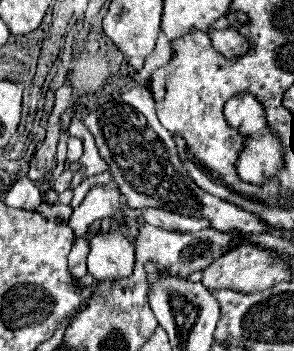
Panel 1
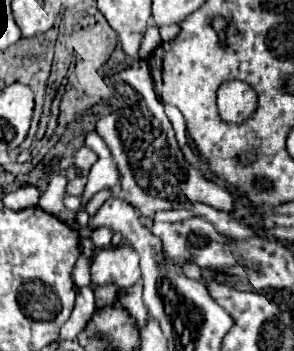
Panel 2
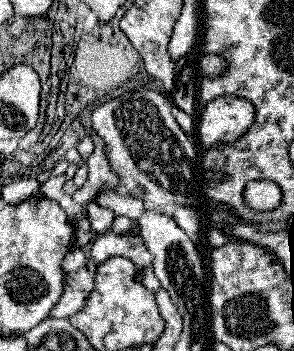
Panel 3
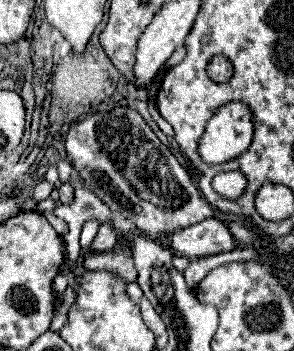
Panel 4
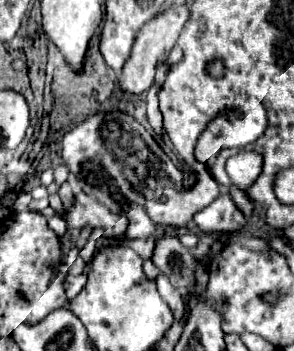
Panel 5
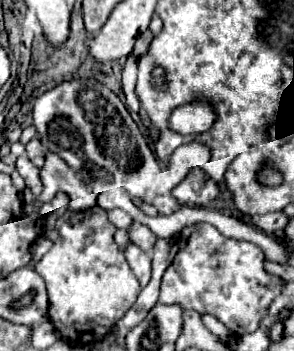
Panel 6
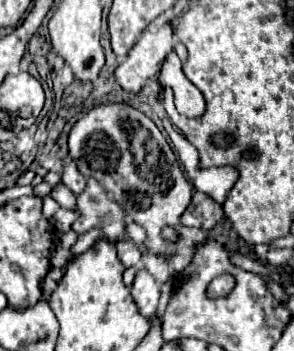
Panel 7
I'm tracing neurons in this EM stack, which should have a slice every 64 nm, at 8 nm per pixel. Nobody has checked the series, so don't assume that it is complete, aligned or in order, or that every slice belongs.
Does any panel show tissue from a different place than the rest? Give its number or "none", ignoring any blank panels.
none

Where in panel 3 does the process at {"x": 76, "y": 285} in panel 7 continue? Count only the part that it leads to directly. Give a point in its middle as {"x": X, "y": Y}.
{"x": 124, "y": 315}

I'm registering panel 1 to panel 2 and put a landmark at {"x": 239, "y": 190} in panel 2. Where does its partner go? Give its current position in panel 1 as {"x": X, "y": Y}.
{"x": 256, "y": 205}

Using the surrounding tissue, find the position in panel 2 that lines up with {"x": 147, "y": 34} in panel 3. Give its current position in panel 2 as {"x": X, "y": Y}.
{"x": 121, "y": 14}

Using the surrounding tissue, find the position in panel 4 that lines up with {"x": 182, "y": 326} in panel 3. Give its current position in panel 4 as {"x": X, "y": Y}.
{"x": 168, "y": 341}

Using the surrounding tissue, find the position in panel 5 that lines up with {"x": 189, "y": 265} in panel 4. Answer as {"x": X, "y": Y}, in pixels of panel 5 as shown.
{"x": 206, "y": 247}

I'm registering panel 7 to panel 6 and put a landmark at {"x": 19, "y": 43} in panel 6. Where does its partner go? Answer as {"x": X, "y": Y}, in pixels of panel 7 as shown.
{"x": 51, "y": 73}

